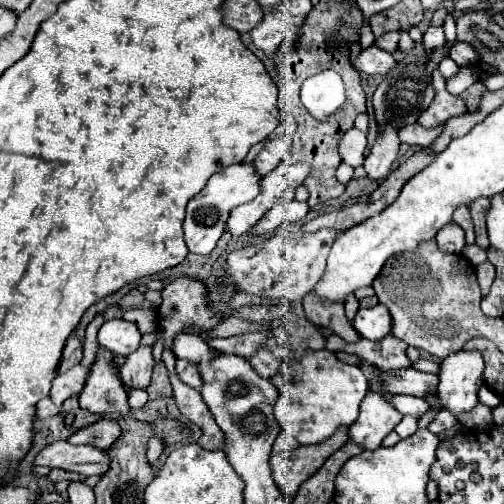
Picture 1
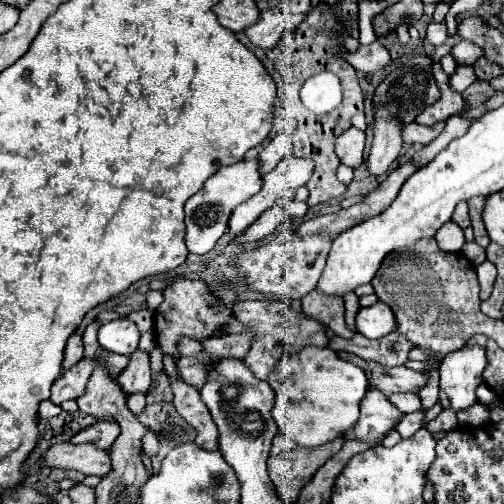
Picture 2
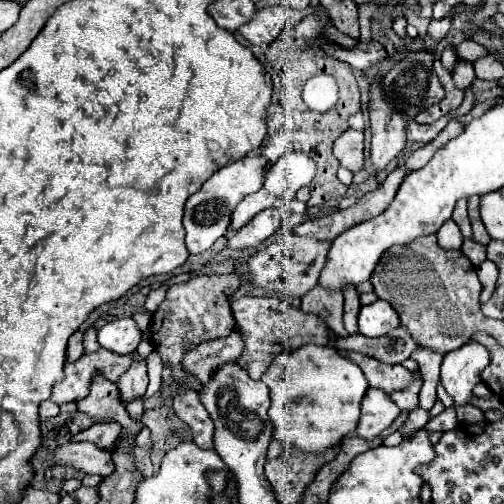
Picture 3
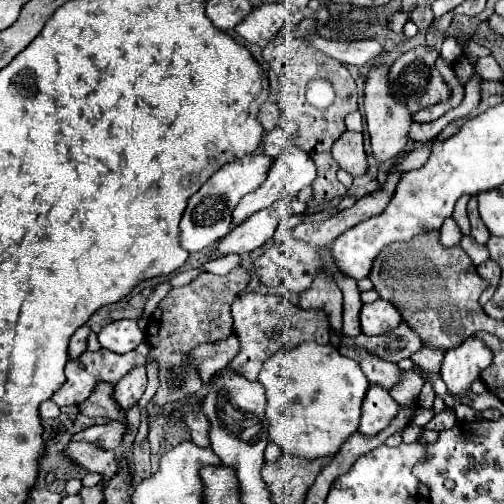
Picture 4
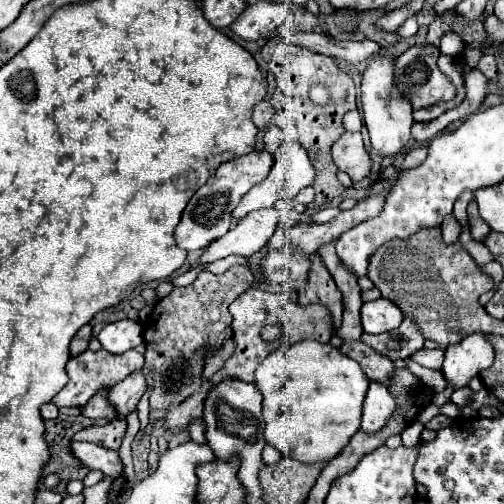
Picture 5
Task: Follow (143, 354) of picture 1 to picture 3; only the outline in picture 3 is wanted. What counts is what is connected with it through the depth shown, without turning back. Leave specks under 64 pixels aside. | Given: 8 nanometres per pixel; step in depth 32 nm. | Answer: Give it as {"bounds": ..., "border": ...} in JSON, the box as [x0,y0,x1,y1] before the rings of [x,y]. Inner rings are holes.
{"bounds":[118,360,148,406],"border":[[[146,360],[134,362],[128,372],[118,380],[118,396],[122,404],[126,406],[130,400],[140,398],[146,392],[148,386],[148,374],[146,374]]]}

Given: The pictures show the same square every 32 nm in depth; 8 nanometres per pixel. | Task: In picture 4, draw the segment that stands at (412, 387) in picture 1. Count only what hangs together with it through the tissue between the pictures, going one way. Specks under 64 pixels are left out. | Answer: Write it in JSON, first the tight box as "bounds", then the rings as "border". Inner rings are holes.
{"bounds":[340,348,402,390],"border":[[[340,348],[340,352],[348,358],[354,358],[360,364],[370,384],[380,384],[386,390],[398,384],[402,370],[396,364],[380,360],[380,356],[372,356],[372,352],[366,352],[362,348]]]}

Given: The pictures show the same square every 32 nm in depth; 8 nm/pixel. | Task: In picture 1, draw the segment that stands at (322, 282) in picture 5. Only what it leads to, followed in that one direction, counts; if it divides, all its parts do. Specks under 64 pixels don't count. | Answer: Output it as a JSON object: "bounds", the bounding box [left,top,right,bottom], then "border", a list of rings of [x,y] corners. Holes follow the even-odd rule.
{"bounds":[302,294,358,344],"border":[[[308,294],[308,296],[304,296],[302,304],[304,304],[306,318],[312,320],[314,324],[322,324],[324,328],[330,328],[334,334],[338,334],[340,338],[344,338],[350,344],[354,344],[358,340],[358,332],[348,322],[342,302],[320,300],[318,296]]]}

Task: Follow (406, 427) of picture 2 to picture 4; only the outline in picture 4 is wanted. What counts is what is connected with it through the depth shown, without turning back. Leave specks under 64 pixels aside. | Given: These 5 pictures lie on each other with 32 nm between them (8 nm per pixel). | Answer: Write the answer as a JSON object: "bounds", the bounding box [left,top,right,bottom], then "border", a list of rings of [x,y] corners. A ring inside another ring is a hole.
{"bounds":[410,408,434,426],"border":[[[420,408],[414,412],[410,424],[418,424],[418,426],[426,426],[430,420],[434,418],[434,408]]]}

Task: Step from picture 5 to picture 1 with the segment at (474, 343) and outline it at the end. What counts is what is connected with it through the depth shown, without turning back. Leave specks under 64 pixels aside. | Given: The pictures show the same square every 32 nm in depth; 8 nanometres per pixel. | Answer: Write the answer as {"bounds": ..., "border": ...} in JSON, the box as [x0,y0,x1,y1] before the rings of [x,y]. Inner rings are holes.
{"bounds":[438,350,484,414],"border":[[[460,350],[440,362],[438,396],[452,414],[470,412],[478,404],[484,358],[476,350]]]}

